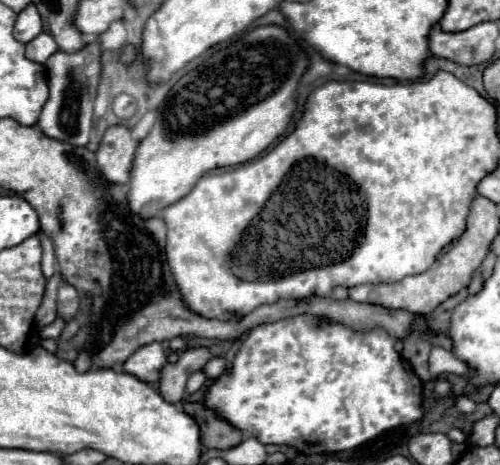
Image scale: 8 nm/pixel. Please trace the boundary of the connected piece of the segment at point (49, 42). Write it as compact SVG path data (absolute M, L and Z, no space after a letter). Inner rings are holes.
M39 33L33 41L27 43L25 57L35 63L45 63L47 57L51 57L51 53L55 53L57 49L59 47L55 45L55 39L49 33Z

